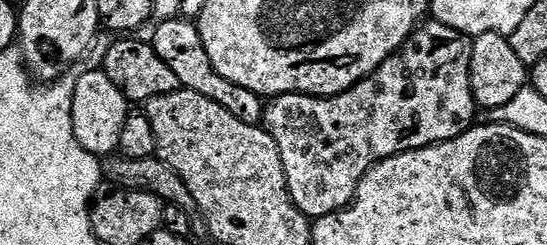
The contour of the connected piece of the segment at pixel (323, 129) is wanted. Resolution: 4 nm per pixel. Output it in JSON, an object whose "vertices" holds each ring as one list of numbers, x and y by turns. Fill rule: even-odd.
{"vertices":[[426,21,418,30,410,34,410,39,400,48,395,55,388,57,384,65,380,65,367,79,361,79,352,89,348,89,339,95,276,95,265,104,264,126,266,132,276,141,280,149,280,161,284,165,284,173,288,181,288,193,292,201,306,214,307,219,313,221,324,217,333,211,345,211,351,201,354,200,356,189,360,181,383,159,391,159,393,155,399,155,405,151,415,151,421,147,430,147,434,143,443,143,449,139,460,137,470,127,475,126,474,111,476,104,472,97,472,81,470,80,470,66,472,65,472,39,471,36,460,33,443,23]]}

